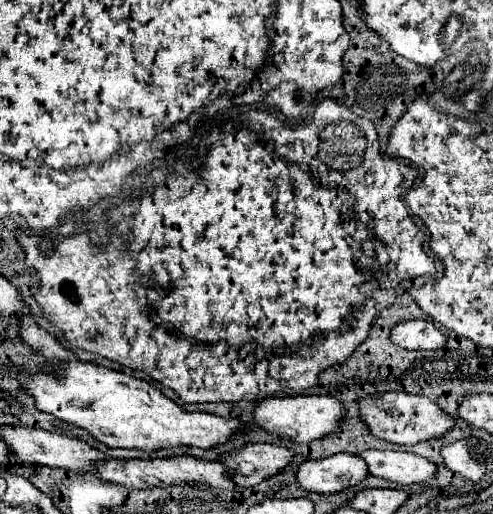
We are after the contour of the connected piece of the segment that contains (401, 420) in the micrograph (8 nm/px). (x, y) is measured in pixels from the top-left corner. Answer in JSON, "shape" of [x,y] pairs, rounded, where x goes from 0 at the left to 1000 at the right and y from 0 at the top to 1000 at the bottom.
{"shape":[[[781,763],[777,770],[732,770],[728,802],[732,802],[732,821],[753,837],[761,852],[777,852],[797,864],[846,864],[870,852],[899,848],[923,821],[870,774],[826,767],[826,763]]]}

